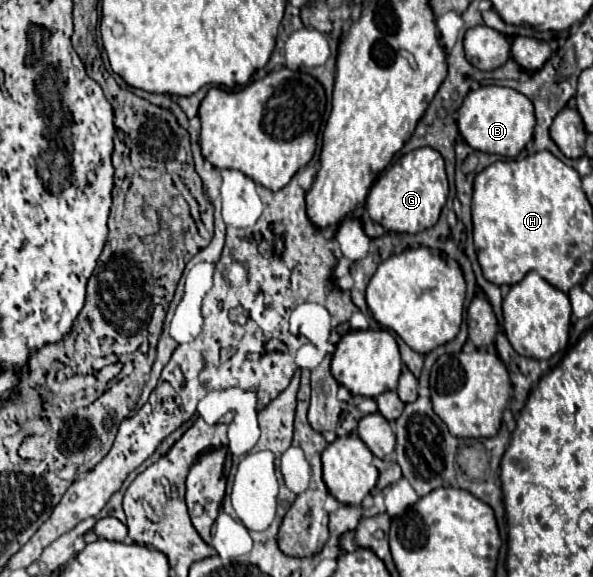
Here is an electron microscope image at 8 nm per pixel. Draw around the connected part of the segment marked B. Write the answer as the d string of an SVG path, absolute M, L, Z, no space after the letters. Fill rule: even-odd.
M483 86L479 90L469 92L467 98L463 100L459 108L457 126L461 136L471 148L489 154L501 154L505 158L515 158L533 138L533 128L535 128L533 104L527 96L511 88Z

